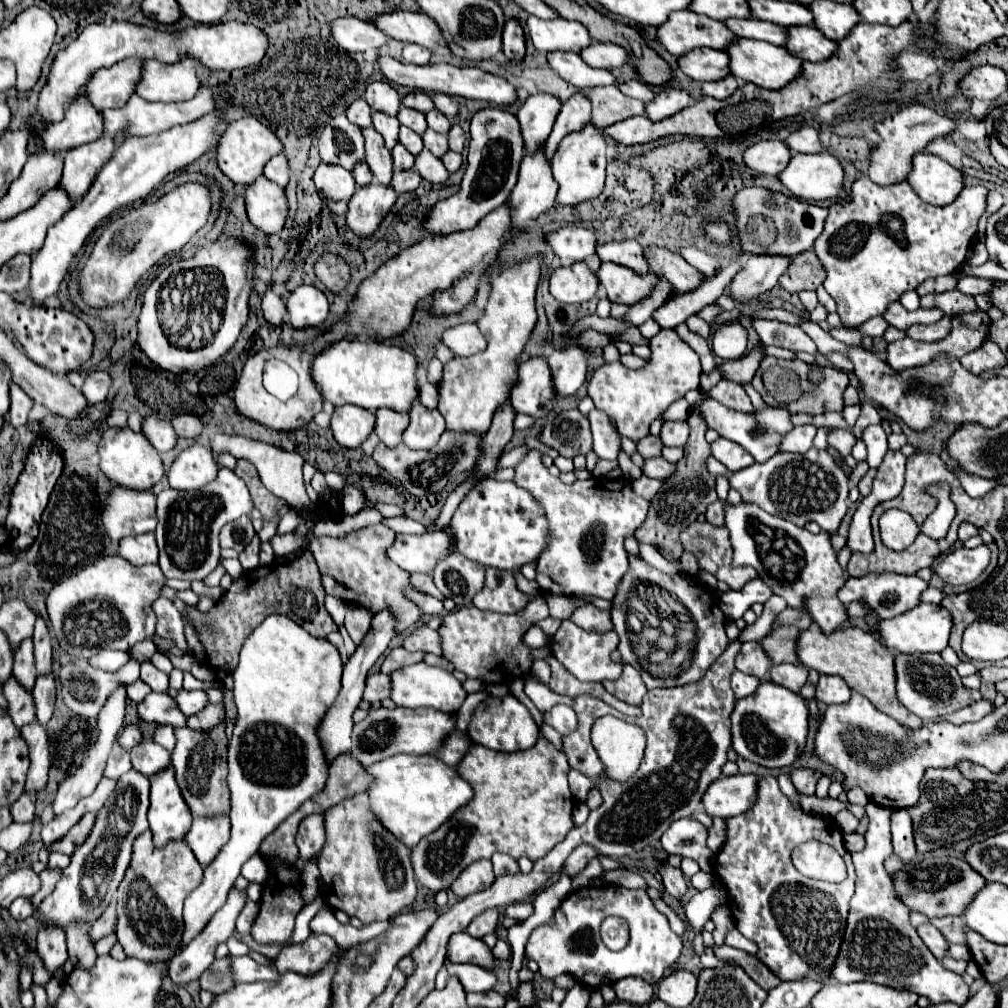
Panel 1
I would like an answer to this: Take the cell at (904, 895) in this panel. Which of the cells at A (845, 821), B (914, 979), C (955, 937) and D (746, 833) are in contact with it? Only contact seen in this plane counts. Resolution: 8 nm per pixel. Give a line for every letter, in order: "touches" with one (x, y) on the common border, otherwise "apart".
A: apart
B: touches (897, 896)
C: touches (946, 916)
D: apart

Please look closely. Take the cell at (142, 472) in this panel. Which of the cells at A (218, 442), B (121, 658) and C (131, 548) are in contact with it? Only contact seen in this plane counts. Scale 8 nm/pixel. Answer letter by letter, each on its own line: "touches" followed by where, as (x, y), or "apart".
A: apart
B: apart
C: apart

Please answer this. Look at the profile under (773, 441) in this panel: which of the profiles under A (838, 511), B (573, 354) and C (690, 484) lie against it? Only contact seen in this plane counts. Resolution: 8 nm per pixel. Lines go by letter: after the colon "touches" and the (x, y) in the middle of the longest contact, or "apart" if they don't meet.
A: touches (767, 459)
B: apart
C: touches (702, 414)

